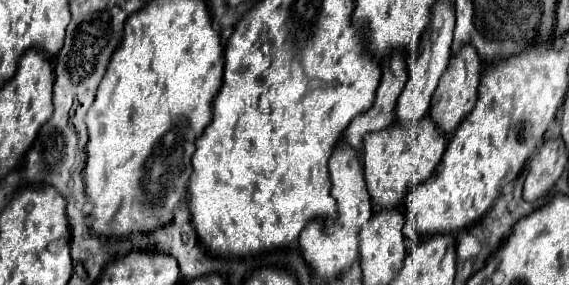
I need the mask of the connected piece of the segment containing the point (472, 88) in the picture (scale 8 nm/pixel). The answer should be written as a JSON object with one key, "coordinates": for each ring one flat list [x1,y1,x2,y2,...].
{"coordinates":[[464,45,462,51,450,59,450,65,448,65,446,73,442,75,438,89,434,91,434,101,428,111,432,121,436,123,438,129,442,129,444,135,450,137,458,129,458,125,466,119,466,113,470,113,470,109,474,109,474,101,478,97,480,75,482,75,482,61,480,61,476,49,472,45]]}

